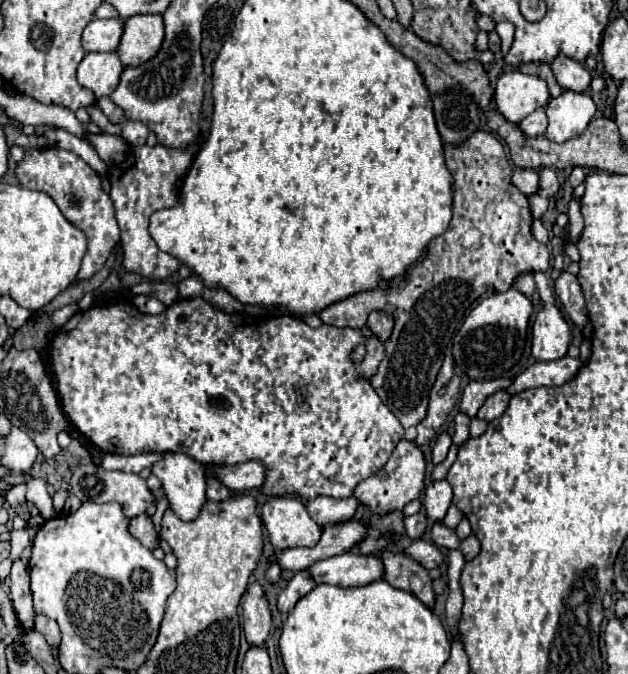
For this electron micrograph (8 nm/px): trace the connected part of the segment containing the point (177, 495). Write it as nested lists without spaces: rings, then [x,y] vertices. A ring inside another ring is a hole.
[[[165,453],[161,461],[151,465],[151,473],[163,483],[169,507],[183,521],[199,517],[207,497],[203,481],[203,465],[183,453]]]

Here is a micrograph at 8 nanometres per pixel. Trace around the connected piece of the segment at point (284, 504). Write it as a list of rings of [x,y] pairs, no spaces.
[[[271,497],[261,509],[261,521],[275,551],[289,547],[311,547],[321,537],[321,527],[309,517],[305,503],[297,497]]]

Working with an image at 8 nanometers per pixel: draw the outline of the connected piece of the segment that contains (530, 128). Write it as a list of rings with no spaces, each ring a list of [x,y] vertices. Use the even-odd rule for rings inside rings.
[[[537,109],[531,115],[527,115],[521,123],[519,129],[523,131],[525,137],[541,137],[547,129],[547,117],[545,117],[545,109]]]

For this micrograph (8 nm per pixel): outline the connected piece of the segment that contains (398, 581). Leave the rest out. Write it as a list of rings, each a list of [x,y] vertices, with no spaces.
[[[381,553],[381,559],[385,563],[385,581],[393,585],[395,589],[403,589],[413,593],[421,603],[425,603],[429,609],[435,605],[435,593],[431,587],[431,577],[427,569],[423,569],[417,561],[411,561],[405,553]]]

